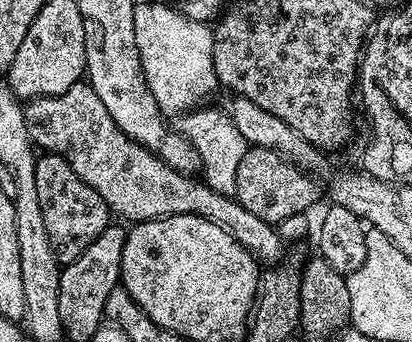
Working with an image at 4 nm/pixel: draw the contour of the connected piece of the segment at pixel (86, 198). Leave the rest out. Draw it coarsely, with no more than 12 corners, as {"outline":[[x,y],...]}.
{"outline":[[37,159],[51,253],[75,261],[111,223],[103,197],[63,161]]}

